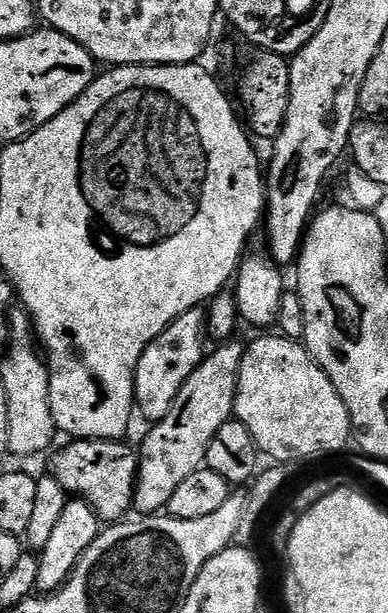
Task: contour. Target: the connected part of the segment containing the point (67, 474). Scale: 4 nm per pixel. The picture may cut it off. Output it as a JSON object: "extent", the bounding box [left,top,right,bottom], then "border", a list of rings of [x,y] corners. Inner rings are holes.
{"extent":[50,439,140,522],"border":[[[73,439],[65,448],[58,448],[51,453],[50,474],[69,497],[86,501],[104,522],[125,519],[133,511],[136,471],[140,465],[135,447],[131,448],[124,440]]]}

